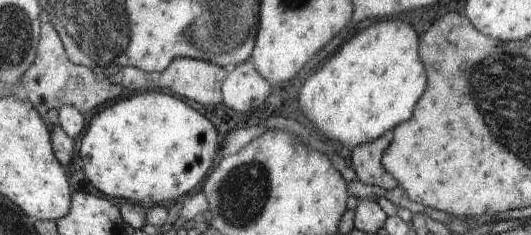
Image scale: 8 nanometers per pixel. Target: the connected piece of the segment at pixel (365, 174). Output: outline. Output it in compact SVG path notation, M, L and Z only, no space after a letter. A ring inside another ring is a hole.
M387 131L382 137L366 142L350 149L352 168L357 179L365 184L381 186L391 190L398 186L398 179L386 169L382 162L382 154L391 144L393 132Z

